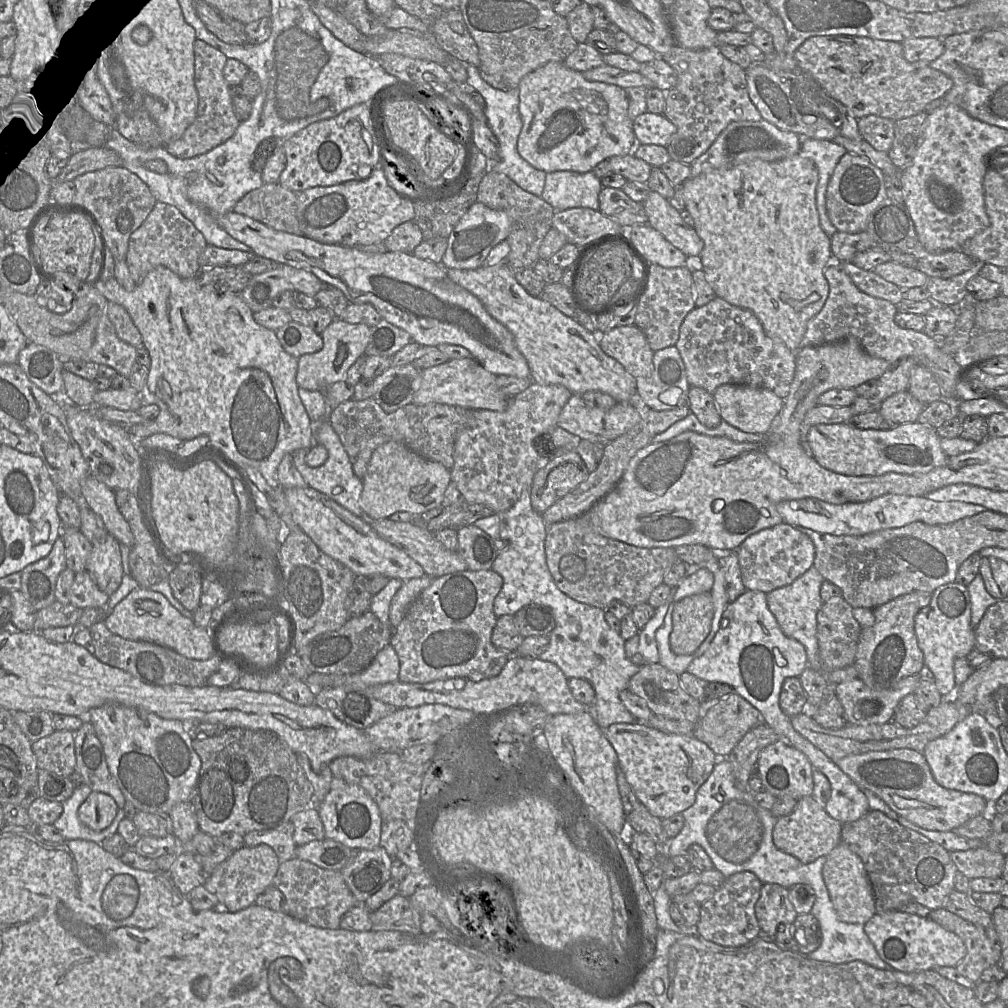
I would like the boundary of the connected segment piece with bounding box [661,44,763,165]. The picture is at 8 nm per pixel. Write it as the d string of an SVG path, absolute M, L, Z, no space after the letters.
M675 44L661 58L676 71L678 77L677 84L666 91L663 113L677 128L666 147L673 160L690 165L709 149L719 134L731 122L760 121L763 119L749 97L746 70L727 59L721 53L720 45L707 49L691 50Z

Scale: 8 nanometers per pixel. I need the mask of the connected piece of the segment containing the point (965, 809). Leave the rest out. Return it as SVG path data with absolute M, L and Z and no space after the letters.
M901 748L886 751L870 751L846 756L836 762L863 791L869 791L882 799L893 811L917 826L930 831L952 831L973 817L988 814L991 805L984 798L940 786L934 779L923 752Z

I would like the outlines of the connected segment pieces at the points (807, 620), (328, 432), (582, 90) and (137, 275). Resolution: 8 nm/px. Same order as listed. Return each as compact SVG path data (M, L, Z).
M813 565L793 583L766 593L768 608L775 616L783 633L797 640L805 647L808 666L821 672L822 664L817 639L817 613L823 605L820 588L824 580L823 576Z
M327 419L314 423L313 444L321 444L328 451L326 462L319 467L310 467L306 463L306 456L311 448L301 448L293 452L295 466L308 485L362 518L368 524L375 521L360 506L363 480L355 475L348 454Z
M548 62L524 76L518 86L523 126L517 151L534 168L546 173L586 173L603 160L633 153L637 138L628 116L626 90L586 80L563 62Z
M157 201L143 224L130 236L126 263L136 285L157 266L167 267L181 278L195 278L202 271L199 256L207 245L203 234L180 210Z

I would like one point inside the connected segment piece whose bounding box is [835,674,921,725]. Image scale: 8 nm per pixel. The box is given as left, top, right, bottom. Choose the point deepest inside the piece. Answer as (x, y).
(863, 705)

